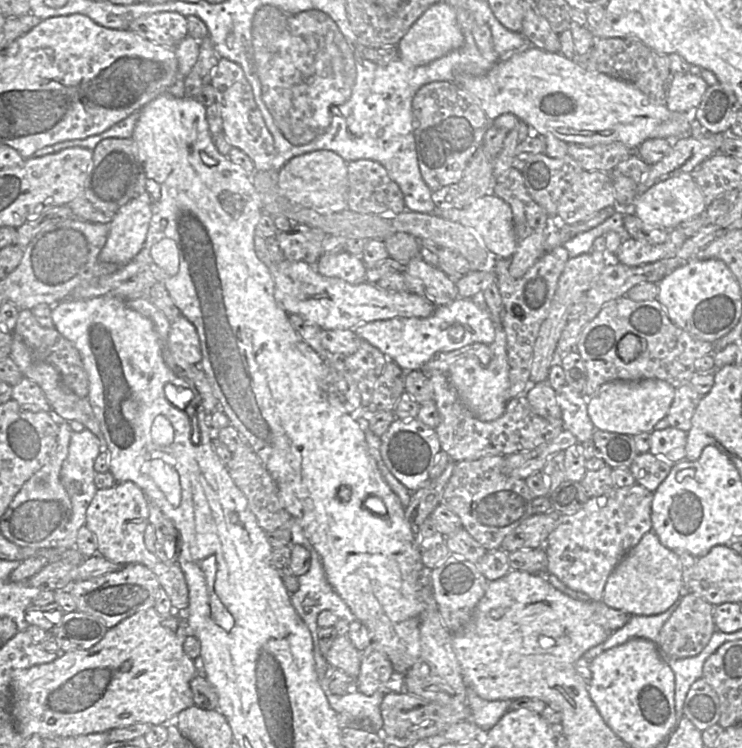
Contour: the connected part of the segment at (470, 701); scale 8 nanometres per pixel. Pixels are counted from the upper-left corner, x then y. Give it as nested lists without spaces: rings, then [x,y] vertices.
[[[467,687],[466,689],[467,705],[469,706],[471,713],[469,720],[475,723],[482,731],[488,732],[508,711],[512,700],[494,700],[488,701],[479,697],[475,691]]]

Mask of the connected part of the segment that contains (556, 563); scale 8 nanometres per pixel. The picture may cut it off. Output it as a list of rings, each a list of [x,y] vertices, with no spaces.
[[[635,483],[589,498],[574,514],[560,515],[545,543],[547,572],[569,588],[587,594],[591,600],[602,600],[612,570],[646,533],[652,531],[652,501],[653,492]]]

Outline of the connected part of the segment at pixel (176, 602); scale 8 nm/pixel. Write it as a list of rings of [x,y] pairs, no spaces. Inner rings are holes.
[[[121,482],[108,489],[97,490],[86,510],[85,526],[97,538],[97,554],[122,566],[142,564],[156,576],[162,589],[168,594],[173,610],[185,612],[189,605],[188,587],[180,566],[167,565],[148,551],[144,533],[149,524],[149,502],[143,491],[132,482]]]

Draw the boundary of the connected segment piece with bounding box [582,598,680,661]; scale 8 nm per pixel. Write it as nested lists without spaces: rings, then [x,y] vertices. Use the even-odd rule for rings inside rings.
[[[680,598],[668,610],[660,614],[631,615],[624,626],[612,631],[604,642],[589,648],[582,656],[587,661],[592,661],[605,650],[636,637],[657,642],[661,627],[677,608],[679,602]]]

